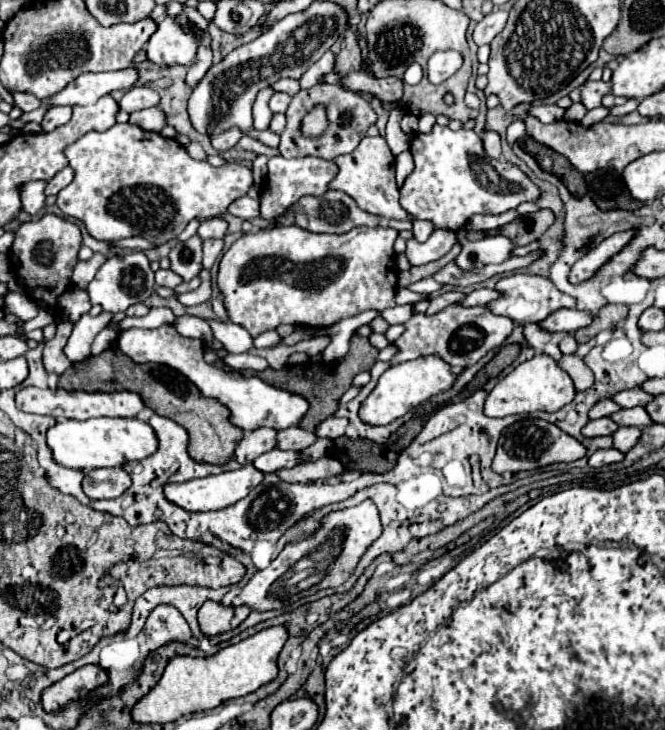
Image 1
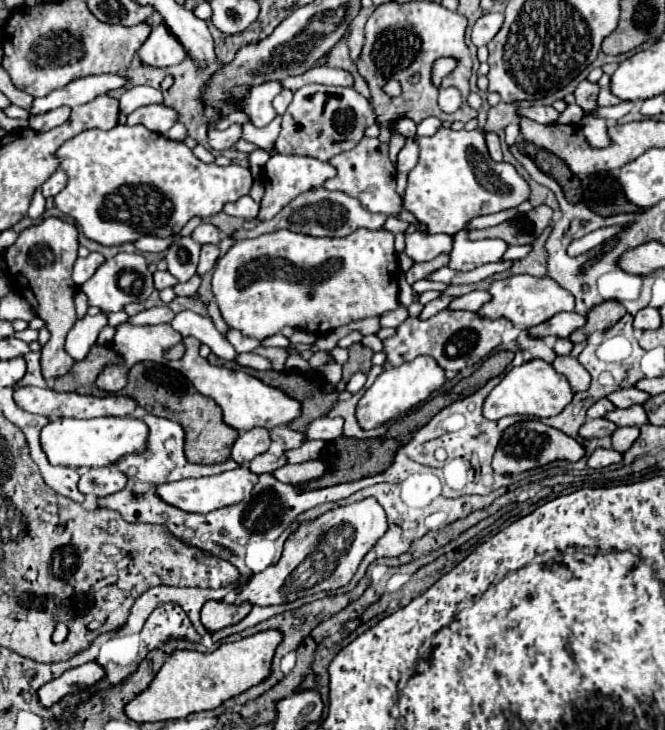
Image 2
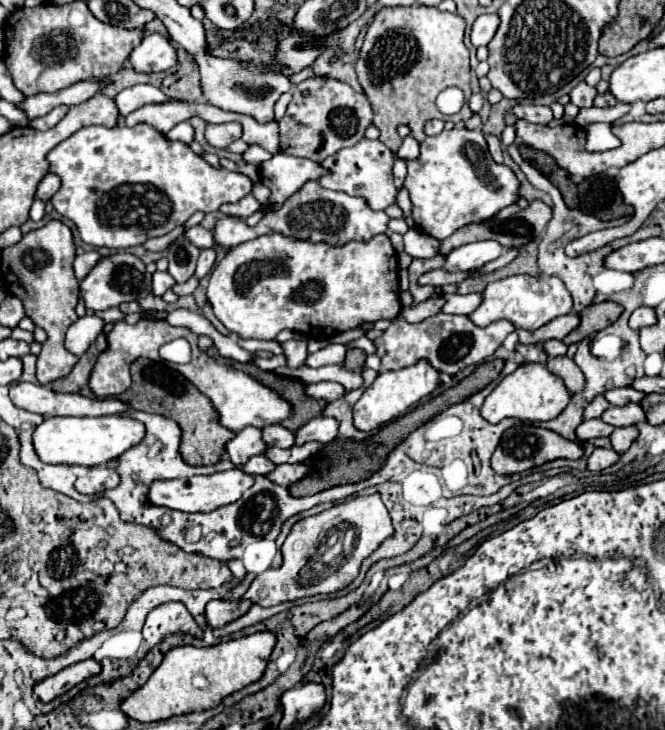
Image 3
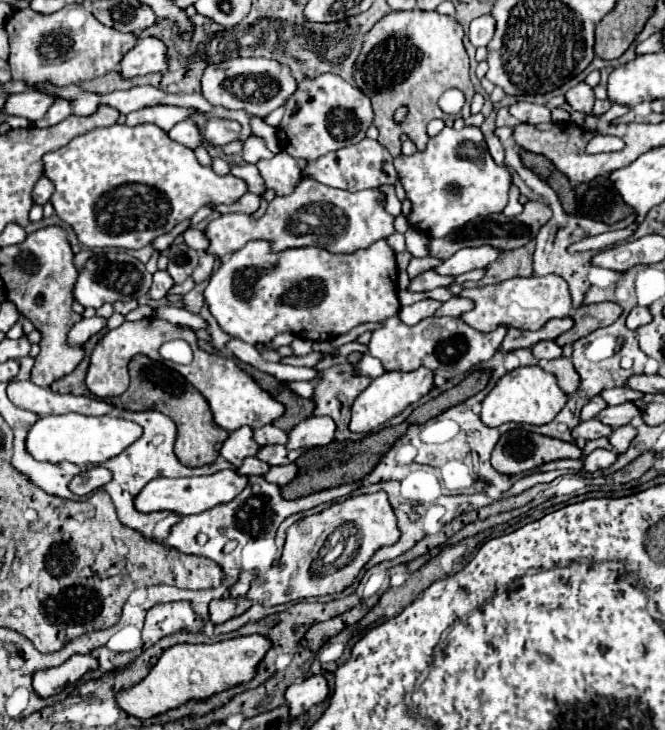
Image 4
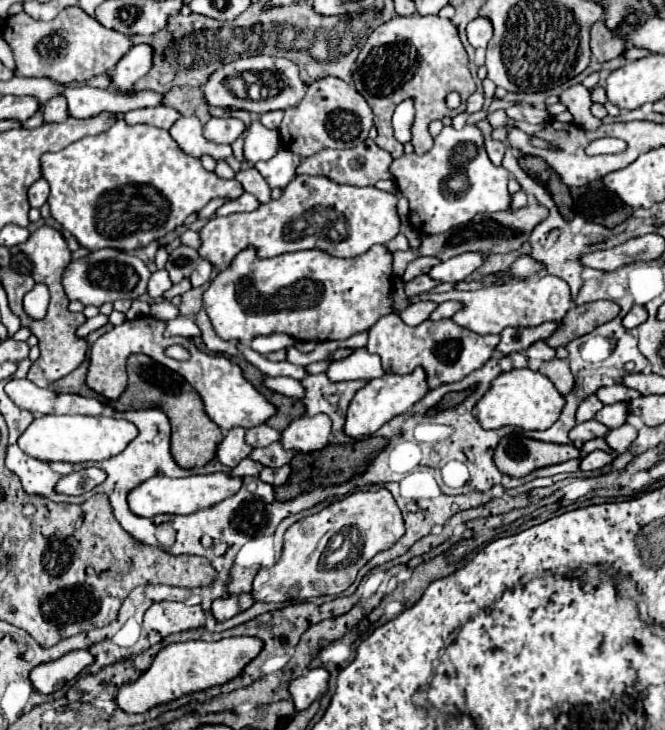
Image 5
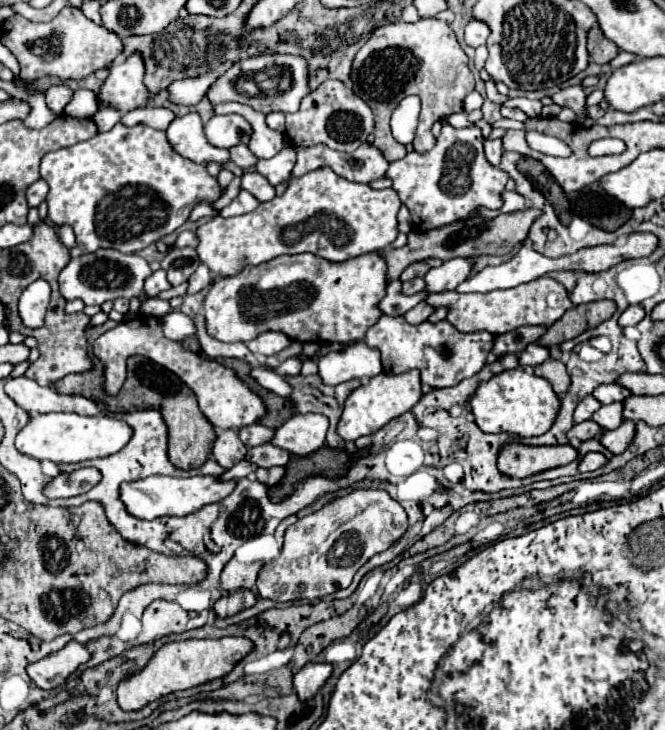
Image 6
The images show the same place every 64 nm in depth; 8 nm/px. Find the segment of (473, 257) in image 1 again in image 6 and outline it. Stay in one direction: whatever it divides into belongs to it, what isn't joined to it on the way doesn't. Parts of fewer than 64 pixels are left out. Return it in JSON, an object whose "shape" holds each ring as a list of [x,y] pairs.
{"shape":[[[472,258],[446,260],[442,266],[432,268],[432,270],[424,276],[424,280],[426,280],[426,290],[428,290],[428,292],[456,290],[456,286],[468,278],[470,270],[472,270]]]}

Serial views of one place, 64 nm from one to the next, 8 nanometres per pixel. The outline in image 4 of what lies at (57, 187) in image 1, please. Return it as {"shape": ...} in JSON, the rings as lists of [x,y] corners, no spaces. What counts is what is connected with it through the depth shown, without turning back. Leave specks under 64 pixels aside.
{"shape":[[[42,176],[42,178],[36,182],[36,186],[34,186],[32,198],[34,198],[34,202],[36,202],[36,204],[46,204],[46,202],[50,200],[52,192],[54,192],[54,182],[52,182],[50,178]]]}

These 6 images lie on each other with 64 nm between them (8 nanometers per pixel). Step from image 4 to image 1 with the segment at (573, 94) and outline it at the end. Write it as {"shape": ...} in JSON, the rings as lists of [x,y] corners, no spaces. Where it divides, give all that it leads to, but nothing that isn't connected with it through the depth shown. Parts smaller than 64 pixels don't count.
{"shape":[[[586,80],[584,88],[582,88],[582,102],[584,102],[584,106],[586,106],[588,110],[592,110],[592,108],[600,106],[602,98],[604,98],[606,94],[610,94],[610,92],[612,92],[612,84],[610,84],[610,82],[604,82],[604,80],[600,80],[600,82]]]}

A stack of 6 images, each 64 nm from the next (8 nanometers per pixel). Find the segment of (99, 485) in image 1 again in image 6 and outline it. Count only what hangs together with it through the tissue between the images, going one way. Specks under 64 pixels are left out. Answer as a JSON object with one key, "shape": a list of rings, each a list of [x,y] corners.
{"shape":[[[80,468],[74,472],[62,472],[58,474],[46,488],[44,494],[48,498],[70,498],[88,492],[102,480],[102,474],[98,468]]]}

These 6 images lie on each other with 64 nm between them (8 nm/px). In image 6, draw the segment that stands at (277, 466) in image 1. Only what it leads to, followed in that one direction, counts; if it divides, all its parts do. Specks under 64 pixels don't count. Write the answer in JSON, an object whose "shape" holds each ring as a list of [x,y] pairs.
{"shape":[[[240,460],[238,464],[234,464],[230,470],[226,470],[220,480],[240,480],[240,478],[246,478],[246,476],[252,476],[256,472],[256,464],[248,462],[248,460]]]}

